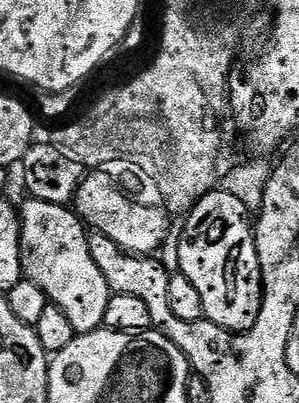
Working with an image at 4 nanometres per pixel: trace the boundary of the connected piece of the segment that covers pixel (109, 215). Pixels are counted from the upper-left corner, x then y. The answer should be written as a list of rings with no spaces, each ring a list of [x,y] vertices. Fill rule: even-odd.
[[[91,171],[81,180],[79,191],[73,196],[72,208],[94,234],[111,239],[111,243],[129,253],[153,255],[168,239],[171,220],[164,208],[154,205],[136,205],[127,194],[120,193],[113,186],[113,177],[109,171]]]

